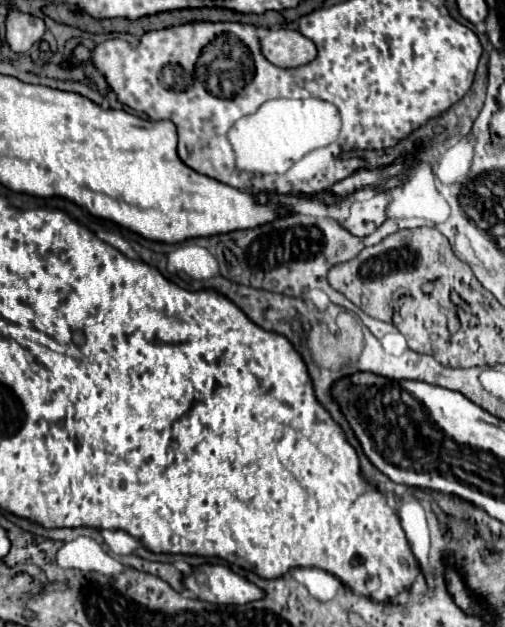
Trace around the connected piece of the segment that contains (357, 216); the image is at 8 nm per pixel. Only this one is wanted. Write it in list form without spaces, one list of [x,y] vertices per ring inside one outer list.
[[[373,192],[363,200],[355,200],[351,216],[341,224],[355,236],[369,236],[377,226],[385,222],[385,206],[389,204],[387,192]]]

